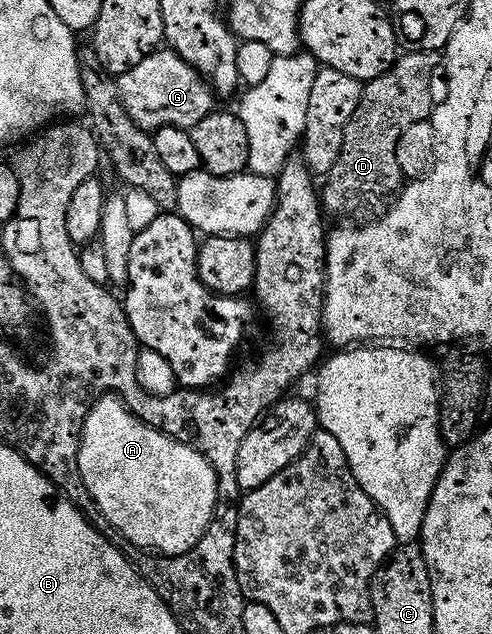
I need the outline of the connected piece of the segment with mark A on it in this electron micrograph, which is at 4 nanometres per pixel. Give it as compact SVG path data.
M102 395L89 407L82 424L78 443L77 470L79 481L93 496L97 509L130 541L141 549L154 549L166 558L187 552L205 534L217 496L217 473L197 449L182 445L165 433L151 429L146 421L137 418L116 396Z

